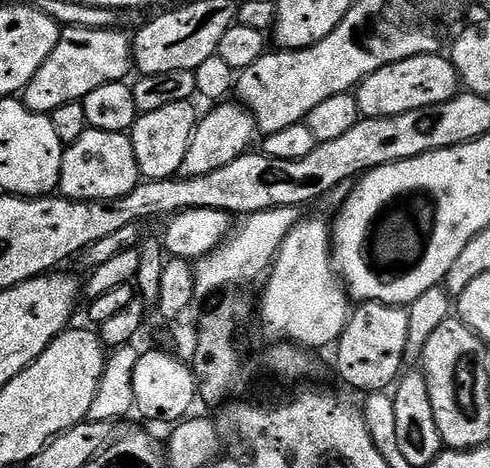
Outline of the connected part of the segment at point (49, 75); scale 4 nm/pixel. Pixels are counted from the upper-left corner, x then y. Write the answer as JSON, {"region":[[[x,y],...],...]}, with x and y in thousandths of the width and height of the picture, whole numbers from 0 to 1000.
{"region":[[[137,56],[118,75],[114,103],[106,103],[106,120],[90,128],[82,154],[65,162],[41,214],[65,239],[104,244],[141,218],[165,218],[180,197],[196,197],[204,179],[257,175],[273,150],[273,103],[263,71],[247,73],[247,62],[190,64],[188,60],[155,60]]]}

